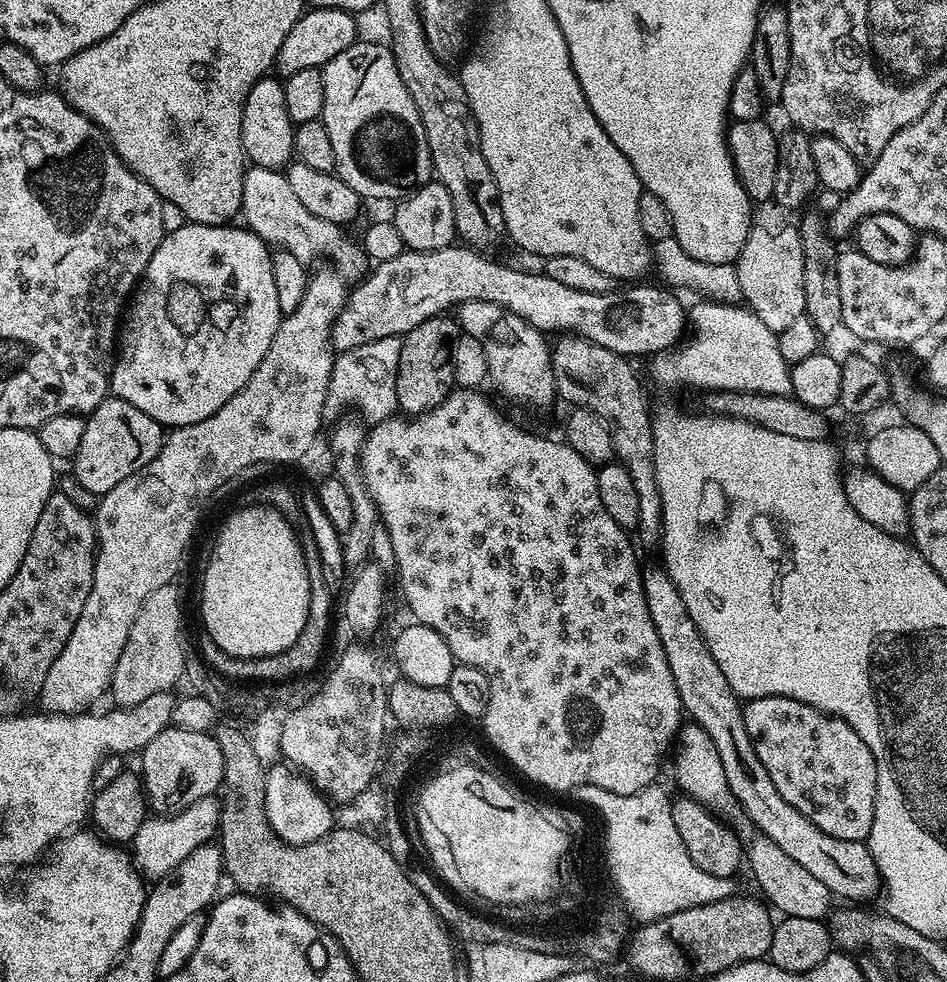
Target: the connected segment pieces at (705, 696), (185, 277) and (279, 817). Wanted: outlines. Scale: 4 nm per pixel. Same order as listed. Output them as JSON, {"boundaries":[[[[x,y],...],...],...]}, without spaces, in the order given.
{"boundaries":[[[[660,566],[650,569],[649,572],[647,569],[643,578],[650,622],[654,622],[654,630],[658,630],[658,638],[662,642],[662,650],[670,666],[670,674],[674,674],[674,686],[678,690],[681,709],[687,715],[688,712],[692,715],[689,717],[703,732],[710,734],[714,750],[718,750],[718,758],[722,758],[726,782],[734,798],[740,800],[742,810],[750,818],[750,822],[754,822],[758,831],[800,863],[807,873],[814,874],[833,897],[840,899],[841,896],[844,902],[872,900],[875,896],[877,899],[882,892],[882,881],[867,843],[862,840],[839,840],[818,830],[818,826],[798,814],[798,810],[794,810],[794,806],[790,806],[790,802],[786,802],[786,798],[782,798],[782,794],[774,790],[770,774],[766,774],[766,766],[758,762],[758,754],[754,754],[750,734],[746,734],[741,701],[730,682],[726,682],[726,674],[718,670],[714,654],[710,654],[694,618],[690,618],[690,610],[686,610],[686,602],[682,602],[682,594],[678,594],[678,586],[674,586],[672,579]]],[[[185,222],[180,229],[167,233],[164,241],[158,246],[158,250],[154,250],[144,275],[131,297],[130,307],[126,312],[126,320],[129,320],[128,328],[121,327],[118,332],[118,355],[112,366],[110,381],[111,395],[115,399],[130,402],[130,406],[142,410],[142,414],[150,414],[150,418],[154,418],[168,430],[197,424],[210,418],[210,414],[222,410],[222,406],[226,406],[226,402],[230,402],[230,398],[234,394],[238,394],[238,390],[242,390],[242,386],[248,384],[254,370],[258,370],[262,358],[266,358],[266,350],[270,350],[270,346],[274,342],[274,334],[282,319],[282,313],[278,306],[278,293],[274,287],[272,252],[269,245],[265,244],[264,239],[247,227],[232,227],[228,224]]],[[[283,763],[280,764],[274,765],[273,768],[271,765],[264,777],[264,809],[274,834],[293,846],[313,844],[324,839],[334,828],[333,805],[321,796],[319,790],[310,781],[305,780],[295,771],[289,770]]]]}

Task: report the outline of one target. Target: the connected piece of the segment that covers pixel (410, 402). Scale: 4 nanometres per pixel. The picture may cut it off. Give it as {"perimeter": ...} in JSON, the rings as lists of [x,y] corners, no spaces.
{"perimeter":[[[451,315],[432,316],[422,326],[414,326],[400,341],[402,354],[398,358],[396,375],[396,407],[405,417],[421,416],[434,410],[454,390],[452,379],[452,347],[462,329]]]}

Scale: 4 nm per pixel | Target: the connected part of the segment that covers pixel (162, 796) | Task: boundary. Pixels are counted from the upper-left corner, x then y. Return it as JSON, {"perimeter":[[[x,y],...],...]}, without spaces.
{"perimeter":[[[169,726],[144,747],[139,760],[146,804],[156,814],[175,814],[207,796],[216,796],[224,782],[222,750],[211,731],[198,733]]]}

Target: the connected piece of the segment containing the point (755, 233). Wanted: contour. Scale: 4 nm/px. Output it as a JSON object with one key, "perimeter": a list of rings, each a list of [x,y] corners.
{"perimeter":[[[788,224],[781,228],[748,229],[748,237],[734,260],[736,277],[743,303],[751,308],[770,330],[779,334],[786,326],[794,323],[794,318],[804,315],[804,295],[802,294],[802,242],[800,229]]]}

